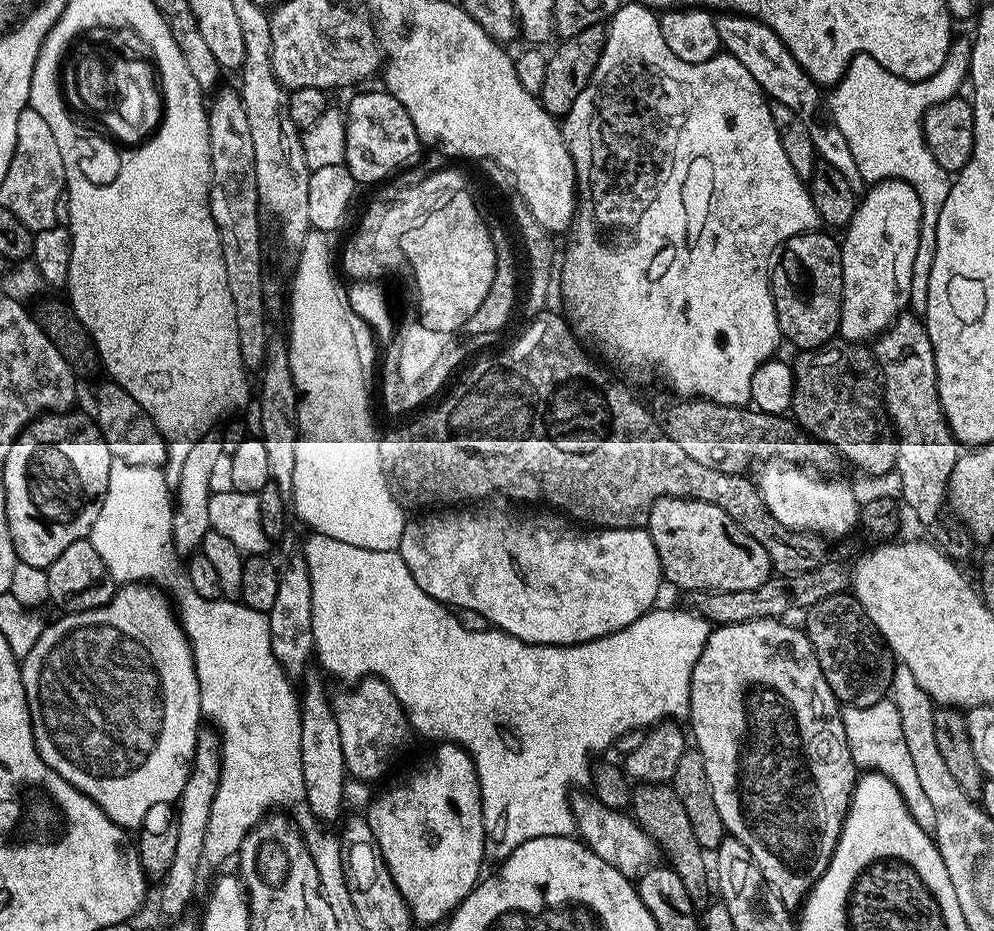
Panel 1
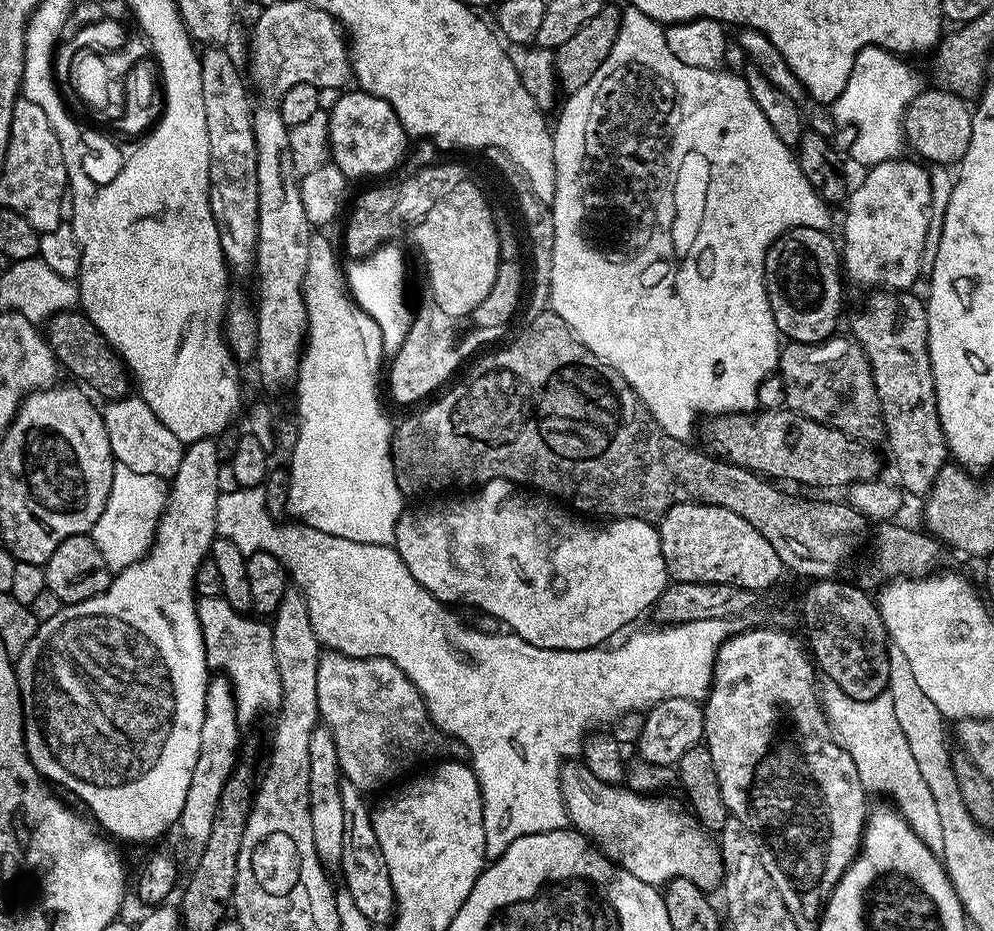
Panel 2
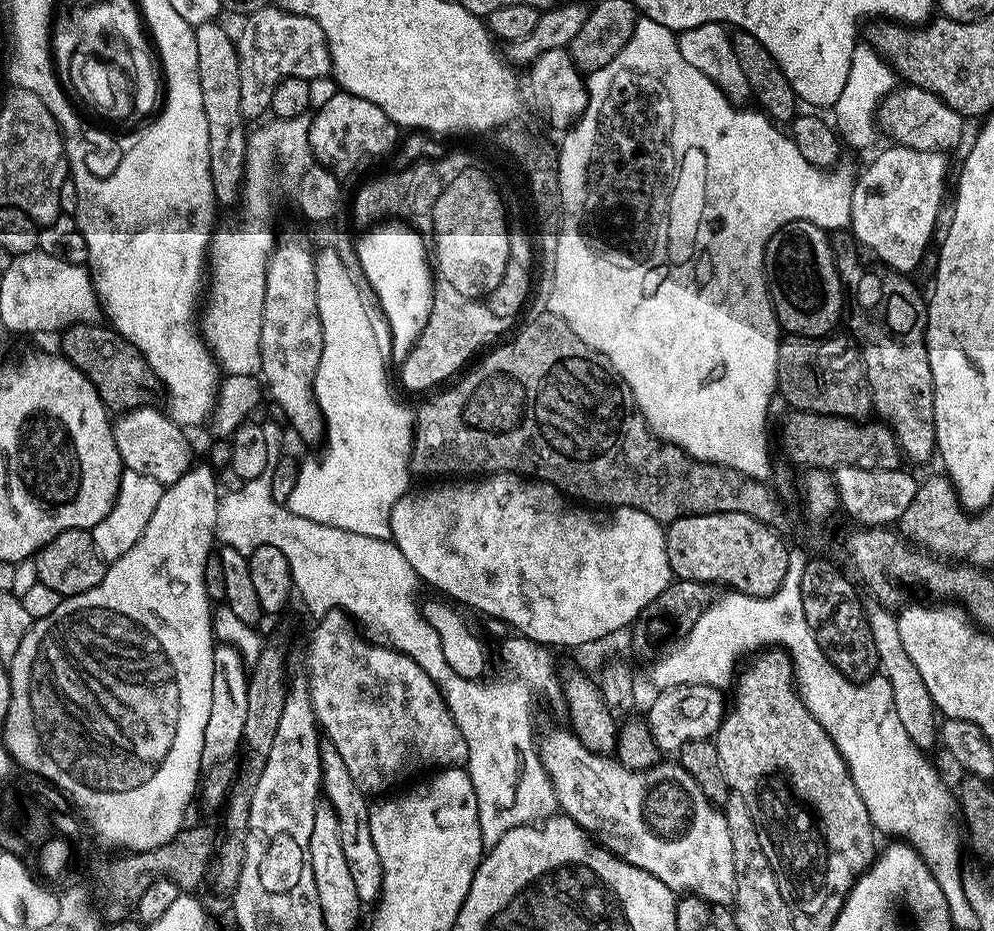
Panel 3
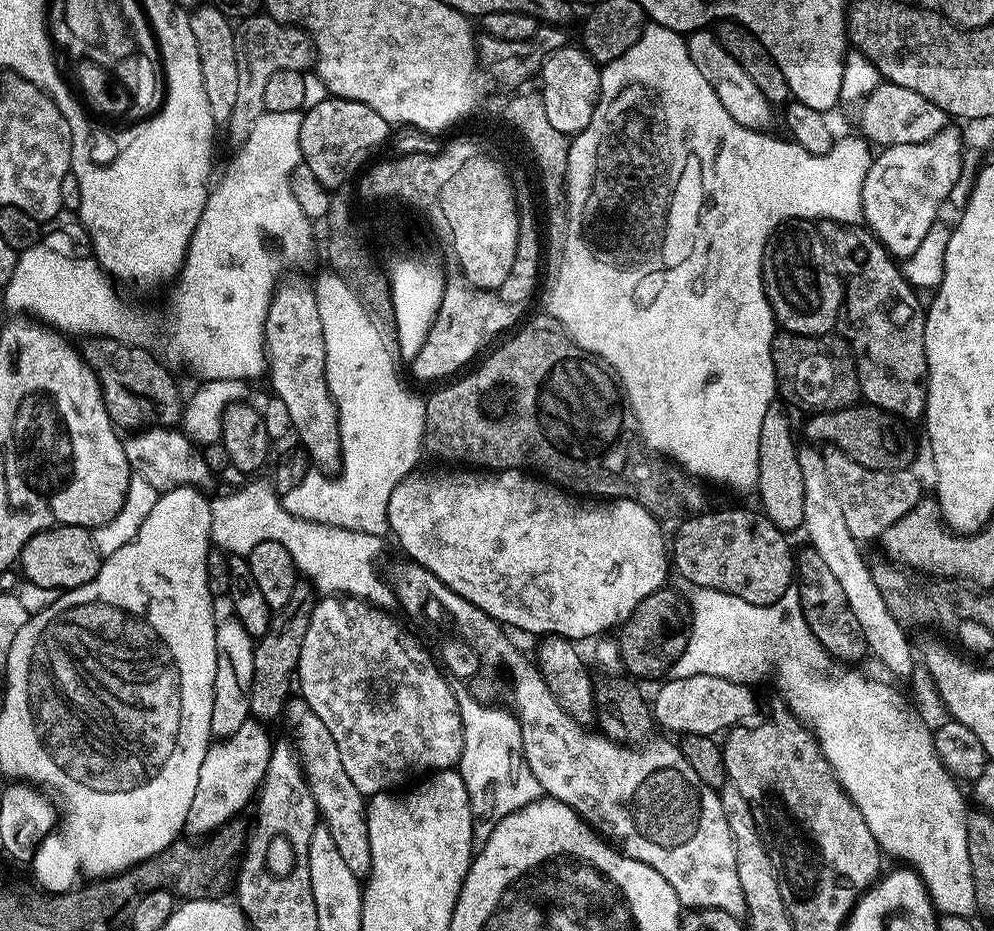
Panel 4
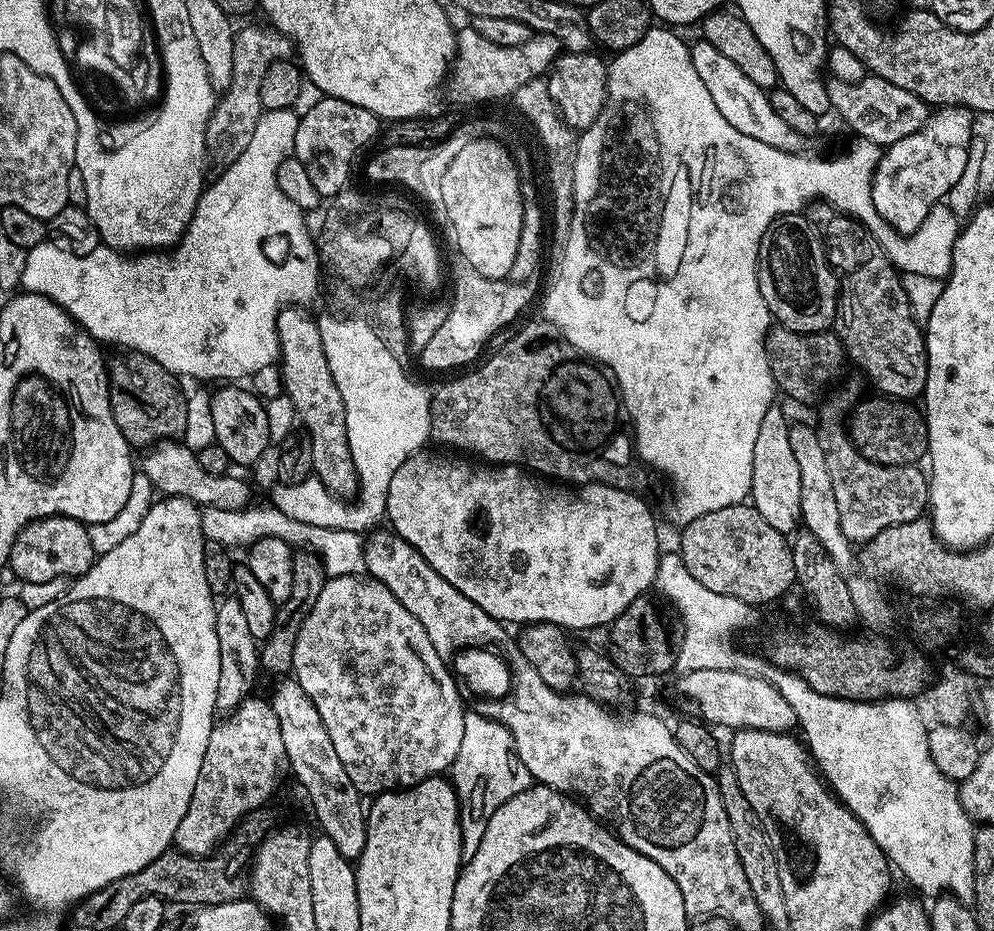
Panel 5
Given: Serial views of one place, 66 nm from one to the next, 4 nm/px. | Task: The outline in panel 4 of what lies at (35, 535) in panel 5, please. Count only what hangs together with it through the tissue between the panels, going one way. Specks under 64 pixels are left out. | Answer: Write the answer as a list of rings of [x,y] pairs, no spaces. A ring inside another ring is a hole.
[[[57,524],[55,528],[34,534],[34,538],[30,538],[26,546],[22,546],[18,568],[22,576],[24,571],[23,579],[27,583],[67,590],[94,579],[101,563],[100,551],[94,546],[89,529],[77,524]]]

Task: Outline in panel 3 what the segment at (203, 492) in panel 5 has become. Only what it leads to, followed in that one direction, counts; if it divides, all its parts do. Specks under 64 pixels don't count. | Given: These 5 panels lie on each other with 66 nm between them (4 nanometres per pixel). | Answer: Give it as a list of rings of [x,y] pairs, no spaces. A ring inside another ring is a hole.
[[[145,406],[143,408],[135,408],[129,412],[117,415],[112,425],[112,433],[114,434],[114,446],[118,446],[118,454],[120,455],[121,465],[130,471],[138,471],[149,478],[156,479],[163,486],[178,482],[178,478],[182,478],[182,474],[186,474],[188,469],[193,467],[192,460],[192,444],[188,441],[188,436],[181,425],[176,424],[167,411],[156,409],[156,406]]]

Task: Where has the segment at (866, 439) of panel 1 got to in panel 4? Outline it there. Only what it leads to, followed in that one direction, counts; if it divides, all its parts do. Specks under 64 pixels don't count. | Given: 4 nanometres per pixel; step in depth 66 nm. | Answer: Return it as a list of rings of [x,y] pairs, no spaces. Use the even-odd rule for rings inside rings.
[[[777,331],[772,339],[772,361],[779,395],[789,405],[809,408],[807,411],[812,414],[853,407],[852,392],[854,396],[860,379],[856,373],[856,357],[843,335],[795,336],[793,332]]]

